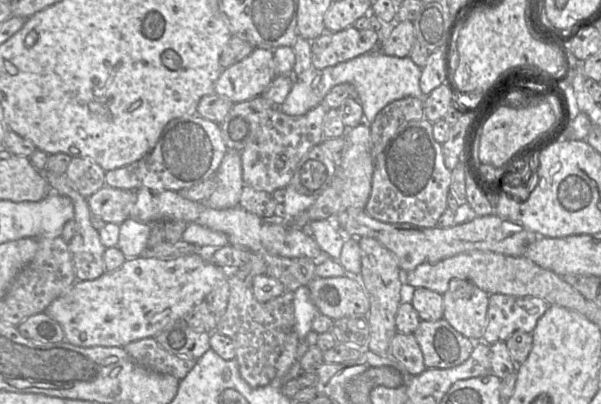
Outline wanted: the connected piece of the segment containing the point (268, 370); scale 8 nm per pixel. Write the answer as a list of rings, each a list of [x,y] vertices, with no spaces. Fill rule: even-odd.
[[[231,245],[199,248],[199,251],[206,261],[224,268],[228,276],[228,305],[224,314],[218,317],[216,331],[235,343],[235,359],[241,377],[254,388],[269,385],[276,377],[277,364],[288,335],[294,331],[293,291],[307,286],[316,277],[315,261],[308,257],[286,258]],[[257,275],[276,278],[286,291],[268,302],[259,302],[253,295],[253,278]]]

